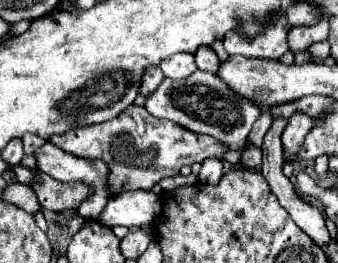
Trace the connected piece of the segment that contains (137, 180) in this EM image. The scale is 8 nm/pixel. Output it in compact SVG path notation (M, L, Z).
M130 105L116 119L76 127L66 131L64 135L52 135L48 139L62 151L84 157L84 159L102 159L108 165L108 189L114 195L134 189L152 189L164 177L176 177L184 165L202 163L206 157L222 159L226 147L208 135L196 135L176 123L168 123L164 119L152 119L144 107Z

